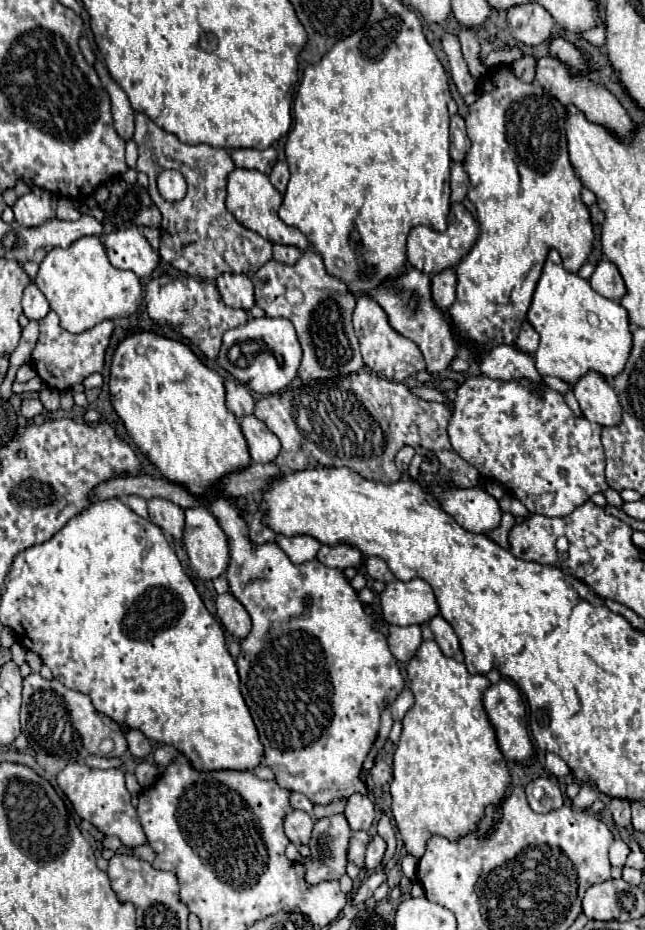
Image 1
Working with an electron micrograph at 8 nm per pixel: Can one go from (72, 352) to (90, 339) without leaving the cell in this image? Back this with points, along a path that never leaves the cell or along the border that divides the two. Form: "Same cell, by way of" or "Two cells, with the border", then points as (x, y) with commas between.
Same cell, by way of (85, 349)

